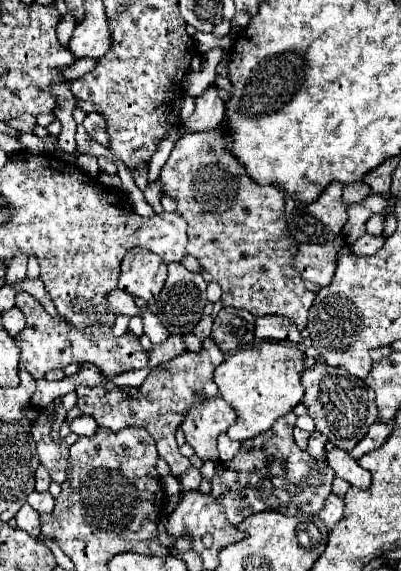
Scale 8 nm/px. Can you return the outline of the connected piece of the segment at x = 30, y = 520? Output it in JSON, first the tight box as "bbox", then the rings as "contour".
{"bbox":[16,504,40,538],"contour":[[[24,504],[16,514],[16,522],[18,522],[20,530],[28,532],[32,538],[38,538],[38,534],[40,534],[40,514],[34,508]]]}

